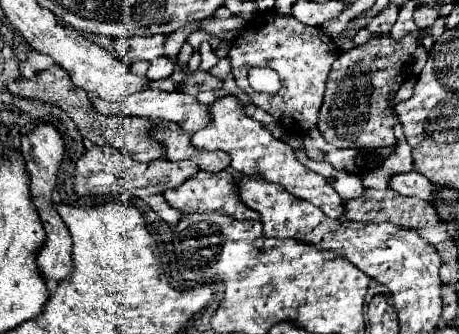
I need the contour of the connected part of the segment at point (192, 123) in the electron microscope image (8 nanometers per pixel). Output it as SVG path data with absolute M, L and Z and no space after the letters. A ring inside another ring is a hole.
M144 88L136 94L130 94L128 98L120 100L120 102L104 102L102 98L96 98L92 94L92 106L104 114L104 116L114 116L114 114L122 114L122 116L144 116L144 118L150 118L150 120L162 120L162 122L174 122L178 124L184 132L192 134L200 128L204 128L208 122L210 122L210 114L208 114L208 108L204 104L200 104L194 96L188 96L188 94L182 94L182 92L164 92L164 90L150 90L150 88Z

